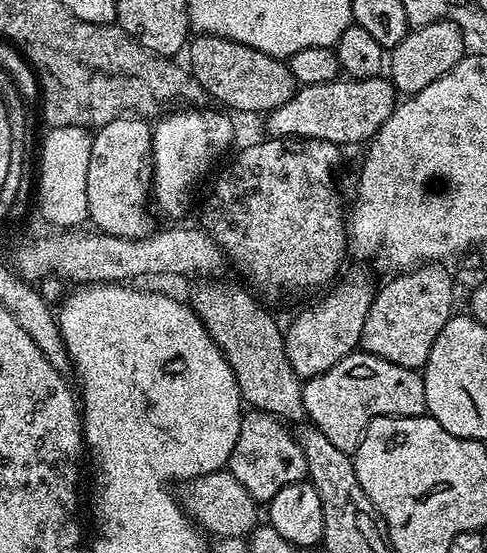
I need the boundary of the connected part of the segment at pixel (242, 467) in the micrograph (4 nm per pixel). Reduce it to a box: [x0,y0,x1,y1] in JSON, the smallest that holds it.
[225,409,307,504]

